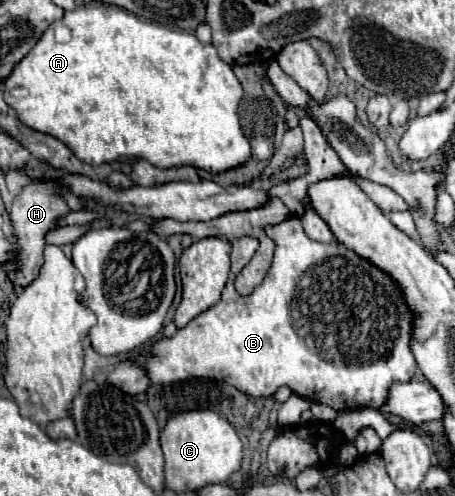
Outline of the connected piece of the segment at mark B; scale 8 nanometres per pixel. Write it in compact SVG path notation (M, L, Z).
M313 208L305 210L301 220L293 216L277 226L265 226L265 234L275 240L275 256L263 284L245 298L235 292L233 280L257 252L259 240L249 236L233 240L231 272L219 304L193 318L185 328L177 330L175 336L159 340L149 354L137 356L147 368L149 380L153 384L167 384L189 378L213 378L235 386L251 398L267 398L273 396L277 388L289 386L293 394L309 402L327 404L339 412L379 408L385 402L385 392L391 382L409 382L417 368L413 352L409 350L415 314L409 310L401 286L387 272L335 242L327 222Z

